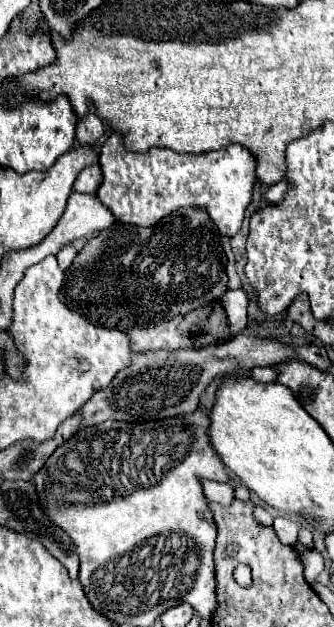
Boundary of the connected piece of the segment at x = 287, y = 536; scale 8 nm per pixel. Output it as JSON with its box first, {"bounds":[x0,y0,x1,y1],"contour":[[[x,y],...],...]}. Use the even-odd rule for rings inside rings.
{"bounds":[273,518,301,544],"contour":[[[275,518],[275,524],[273,524],[273,530],[277,532],[279,540],[283,544],[293,544],[297,540],[297,532],[301,528],[301,518]]]}

